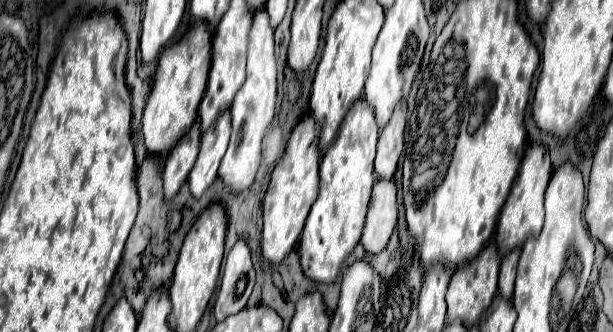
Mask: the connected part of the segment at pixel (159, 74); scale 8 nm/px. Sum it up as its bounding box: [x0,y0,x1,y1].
[142,22,212,156]

